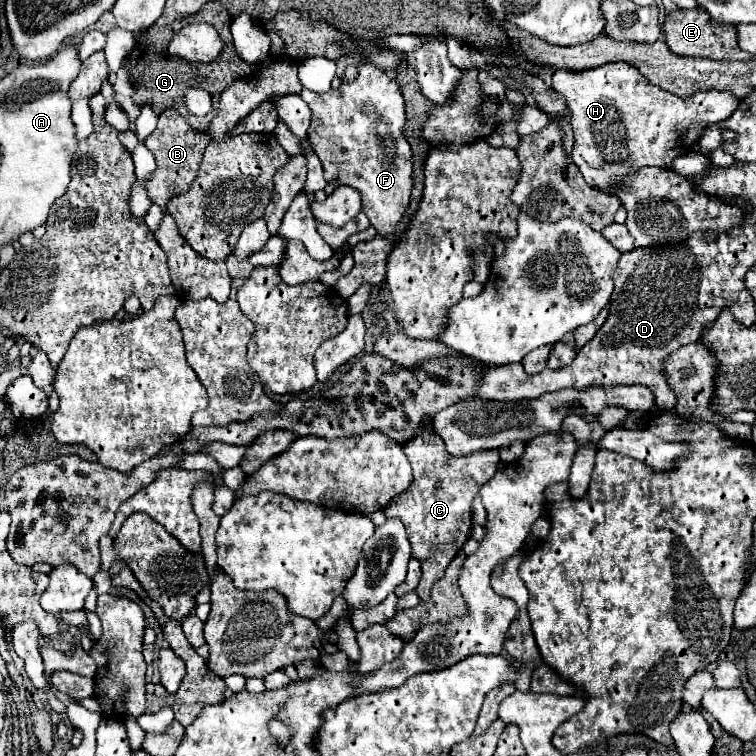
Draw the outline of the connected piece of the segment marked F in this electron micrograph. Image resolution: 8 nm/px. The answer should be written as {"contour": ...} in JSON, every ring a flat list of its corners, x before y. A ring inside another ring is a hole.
{"contour":[[362,62,360,74,354,82,342,82,338,88,330,88,324,94,314,94,312,90,302,90,300,94,312,110,312,122,308,128,308,140,322,162,326,182,338,182,338,186,352,186,362,196,362,212,368,216,370,224,376,228,378,236,386,236,396,230,398,222,406,214,412,194,412,150,404,138,404,98,394,78,388,72,376,68,370,62]]}

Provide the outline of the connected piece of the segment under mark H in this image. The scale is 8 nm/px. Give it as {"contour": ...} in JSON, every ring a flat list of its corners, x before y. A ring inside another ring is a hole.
{"contour":[[610,62,582,72,556,70,552,76,552,84,556,92,566,96,566,104,570,110,570,124,576,138,572,150,574,164,590,186,600,188,608,194,614,192,614,180,620,180,620,176,636,172,644,166,670,166,676,156,688,154,692,150,692,144,700,138,700,130,726,120,740,102,734,94,722,90,702,90,688,98,678,98,670,92,654,88,634,66,626,62]]}

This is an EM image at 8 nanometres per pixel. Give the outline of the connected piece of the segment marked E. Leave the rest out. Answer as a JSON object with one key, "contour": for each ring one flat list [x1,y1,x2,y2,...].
{"contour":[[704,8,696,10,674,10,668,12,664,18,664,42,670,52,678,56,694,56,694,58,710,58,710,60,750,60,752,54,742,52,736,42,736,28,734,26,720,26,712,20,712,16]]}

